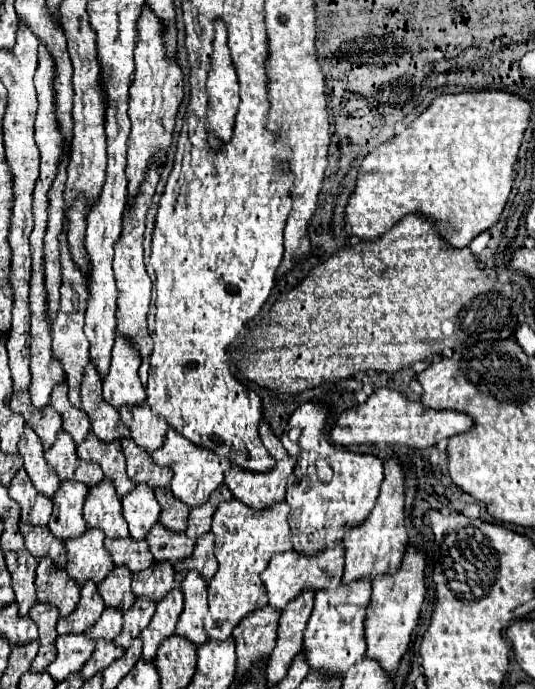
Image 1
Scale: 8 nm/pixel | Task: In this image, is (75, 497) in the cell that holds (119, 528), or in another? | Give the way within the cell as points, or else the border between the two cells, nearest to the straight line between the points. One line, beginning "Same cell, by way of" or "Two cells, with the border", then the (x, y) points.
Two cells, with the border (86, 530), (86, 523), (83, 517), (82, 510), (89, 489)

